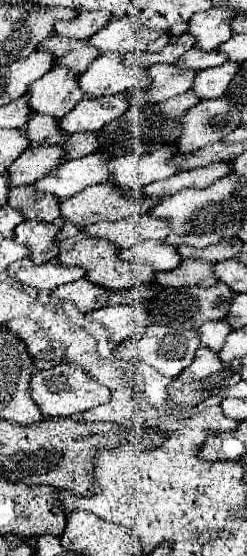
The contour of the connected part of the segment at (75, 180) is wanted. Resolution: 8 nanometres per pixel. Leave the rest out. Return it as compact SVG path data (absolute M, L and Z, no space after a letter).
M90 154L78 160L62 162L50 174L34 182L34 190L54 194L60 200L68 200L74 194L82 192L88 186L102 184L108 180L108 172L104 170L106 156Z

